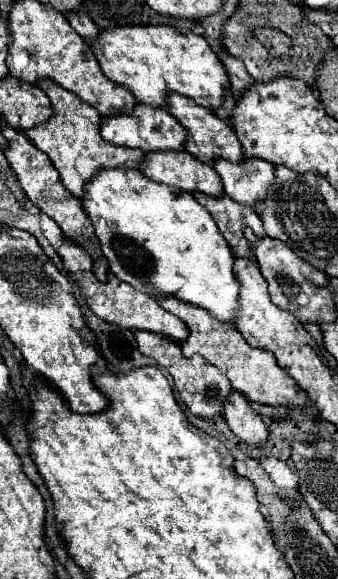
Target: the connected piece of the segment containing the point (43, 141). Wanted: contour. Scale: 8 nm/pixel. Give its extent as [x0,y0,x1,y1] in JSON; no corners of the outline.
[24,81,146,199]

